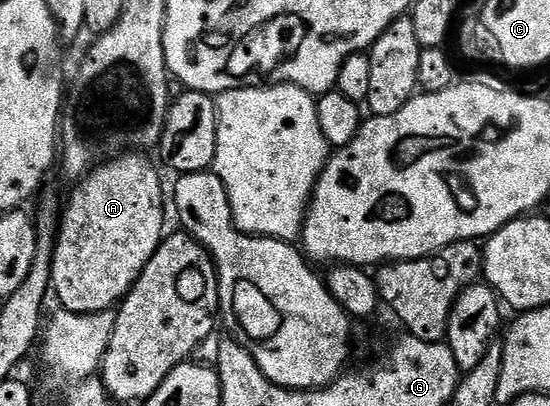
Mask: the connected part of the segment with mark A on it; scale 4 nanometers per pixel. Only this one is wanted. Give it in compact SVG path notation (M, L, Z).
M138 152L112 158L95 166L85 178L77 183L70 203L65 203L60 214L58 236L54 239L52 260L52 294L58 297L58 306L74 314L95 314L101 310L117 307L130 293L136 280L144 272L148 260L156 252L163 239L164 200L163 177L158 176L159 167L149 162L149 157Z

